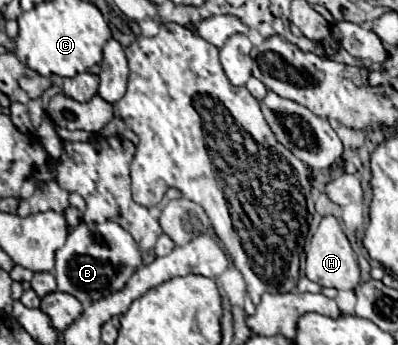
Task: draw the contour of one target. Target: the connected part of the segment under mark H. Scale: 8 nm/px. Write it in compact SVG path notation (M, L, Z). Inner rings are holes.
M328 215L320 221L318 231L314 233L310 247L306 251L306 269L304 269L306 277L314 283L318 283L320 287L334 287L340 291L348 291L354 289L360 281L360 269L358 269L358 261L356 261L356 253L350 247L348 237L344 235L340 223L336 221L336 217Z

